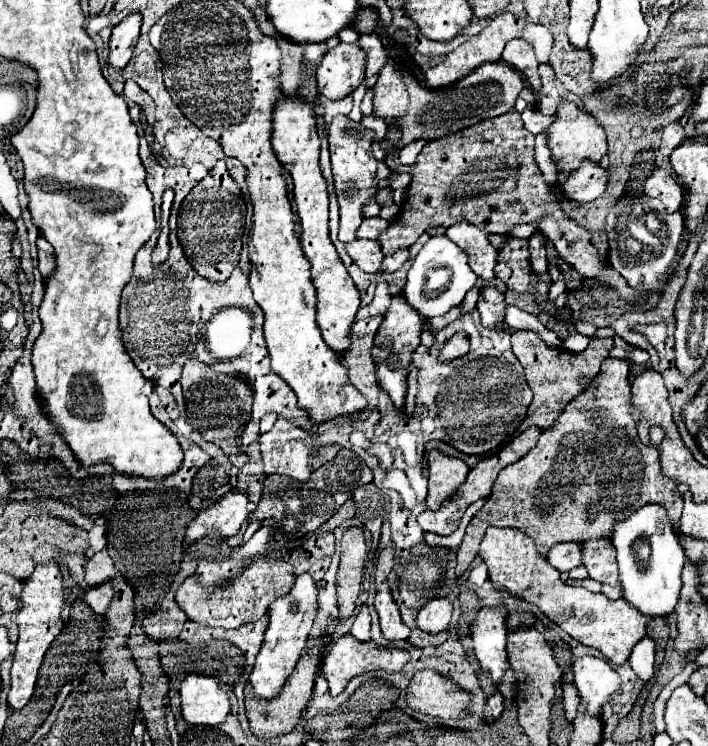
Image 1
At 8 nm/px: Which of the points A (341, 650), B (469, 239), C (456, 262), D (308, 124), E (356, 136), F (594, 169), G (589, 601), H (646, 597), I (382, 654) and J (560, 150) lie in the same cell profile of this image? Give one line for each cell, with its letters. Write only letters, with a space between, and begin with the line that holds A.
A I
B
C
D
E
F
G
H
J

